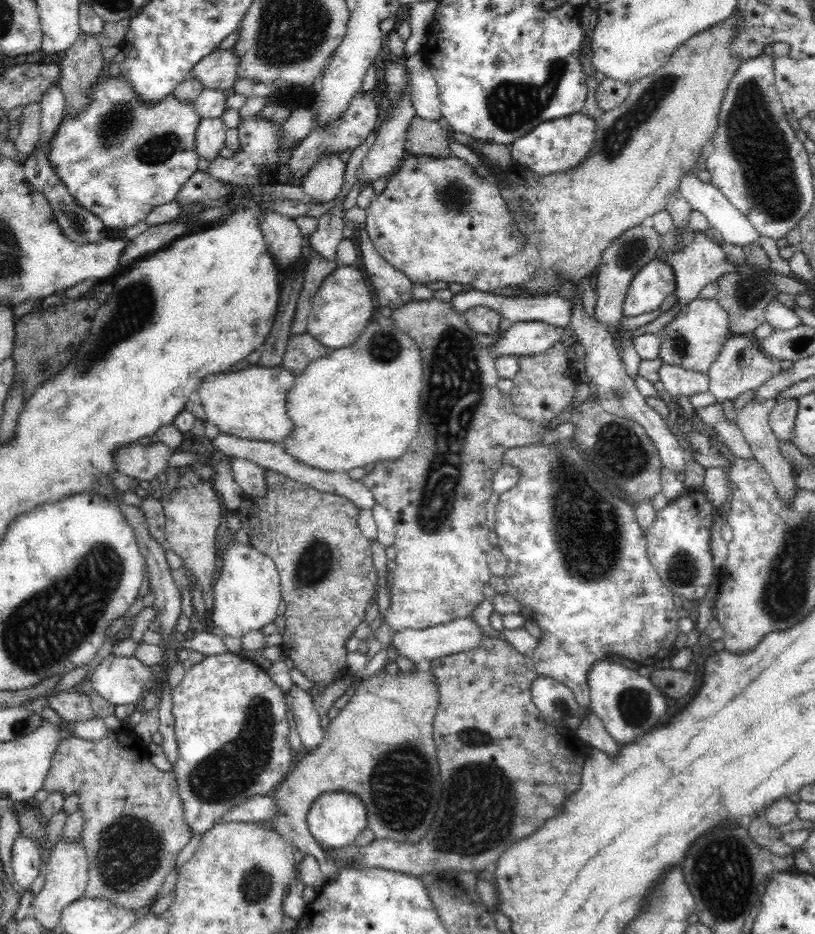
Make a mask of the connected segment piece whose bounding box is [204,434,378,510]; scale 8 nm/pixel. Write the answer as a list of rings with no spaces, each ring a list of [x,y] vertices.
[[[218,434],[216,438],[204,438],[208,440],[208,444],[212,444],[222,456],[226,458],[242,458],[242,460],[250,460],[266,470],[272,470],[272,472],[278,472],[286,478],[292,478],[294,482],[300,482],[304,486],[310,486],[318,492],[324,492],[324,494],[336,494],[336,496],[342,496],[342,498],[348,498],[350,502],[354,502],[358,508],[366,508],[366,510],[372,510],[376,502],[374,494],[362,484],[362,482],[354,482],[348,478],[348,474],[344,472],[324,472],[324,470],[316,470],[316,468],[310,468],[306,466],[304,462],[296,462],[294,458],[290,458],[286,452],[284,452],[284,444],[282,442],[268,442],[268,440],[246,440],[246,438],[238,438],[238,436],[230,436],[230,434]]]

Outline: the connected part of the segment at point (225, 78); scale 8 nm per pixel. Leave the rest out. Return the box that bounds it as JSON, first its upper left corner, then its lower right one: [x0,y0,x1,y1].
[190,50,240,90]

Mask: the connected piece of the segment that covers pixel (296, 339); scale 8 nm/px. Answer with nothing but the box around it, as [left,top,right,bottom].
[282,332,334,376]

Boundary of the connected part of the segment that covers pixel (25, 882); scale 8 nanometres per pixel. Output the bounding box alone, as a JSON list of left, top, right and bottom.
[12,836,44,892]

